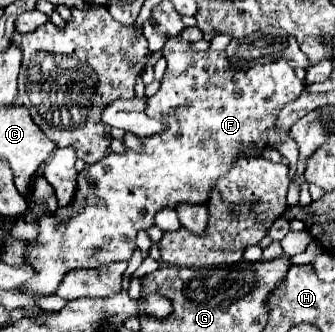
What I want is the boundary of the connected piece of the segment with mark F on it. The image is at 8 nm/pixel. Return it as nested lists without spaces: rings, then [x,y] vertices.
[[[169,38],[163,46],[163,58],[167,60],[167,72],[161,80],[161,86],[159,90],[147,98],[147,114],[151,114],[151,118],[163,122],[165,130],[159,132],[159,134],[153,134],[153,136],[147,136],[147,138],[141,138],[141,144],[143,148],[141,150],[127,150],[123,154],[107,154],[103,160],[83,168],[79,172],[79,178],[77,178],[77,192],[71,200],[71,204],[59,208],[55,214],[45,214],[43,218],[39,218],[39,236],[33,240],[33,242],[27,242],[27,252],[25,252],[25,260],[27,264],[35,270],[35,276],[25,282],[19,290],[25,292],[25,294],[35,294],[35,296],[53,296],[55,290],[59,288],[61,280],[65,278],[67,272],[71,270],[77,270],[77,268],[95,268],[95,266],[101,266],[101,264],[109,264],[109,262],[123,262],[123,260],[129,260],[133,256],[133,252],[137,250],[137,244],[135,244],[135,238],[137,238],[137,232],[139,230],[147,230],[149,226],[155,224],[155,214],[163,208],[177,208],[181,202],[189,202],[189,204],[207,204],[207,198],[209,198],[209,192],[213,190],[217,178],[221,178],[223,174],[227,174],[227,170],[231,168],[231,164],[241,158],[241,156],[255,156],[249,152],[251,146],[255,146],[257,150],[265,148],[267,146],[267,130],[271,130],[275,126],[275,116],[277,112],[299,98],[301,90],[303,90],[303,82],[295,76],[293,68],[285,62],[285,60],[279,60],[279,62],[269,62],[269,64],[255,64],[255,66],[247,66],[247,68],[235,68],[231,66],[225,50],[195,50],[191,48],[191,44],[183,38]]]

